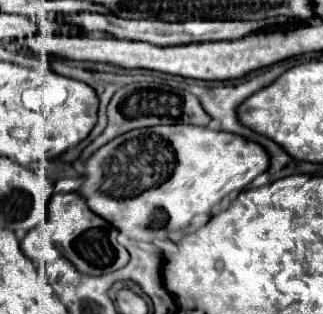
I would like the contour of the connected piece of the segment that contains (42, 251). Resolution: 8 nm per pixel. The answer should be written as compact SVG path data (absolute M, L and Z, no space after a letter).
M38 230L28 232L28 234L24 236L24 240L20 242L20 248L22 248L22 252L24 252L28 258L32 258L38 266L42 266L42 264L46 264L46 262L52 262L56 256L60 256L58 250L52 248L52 244L50 244L48 240L44 240Z

